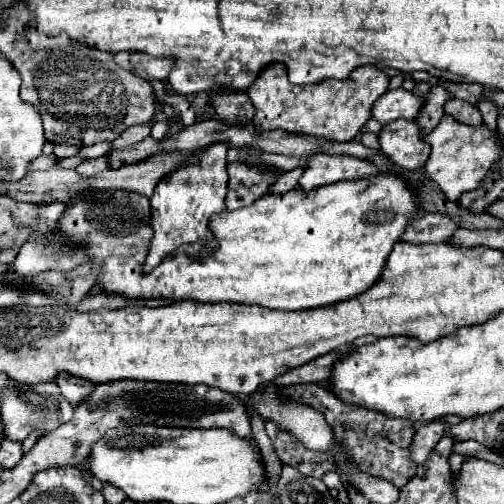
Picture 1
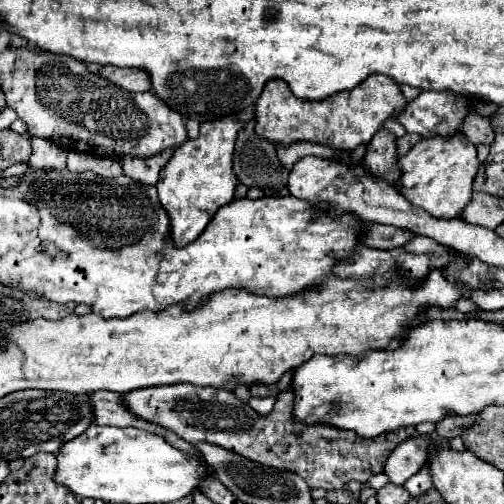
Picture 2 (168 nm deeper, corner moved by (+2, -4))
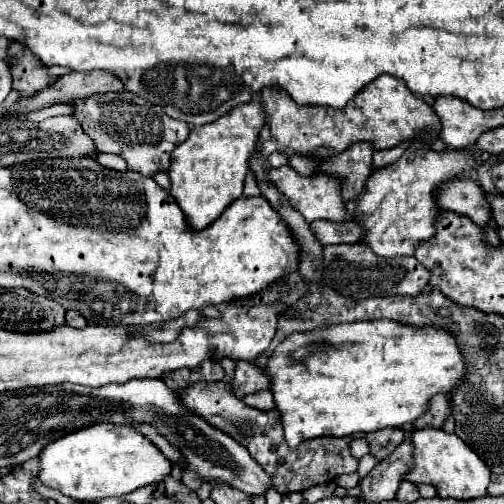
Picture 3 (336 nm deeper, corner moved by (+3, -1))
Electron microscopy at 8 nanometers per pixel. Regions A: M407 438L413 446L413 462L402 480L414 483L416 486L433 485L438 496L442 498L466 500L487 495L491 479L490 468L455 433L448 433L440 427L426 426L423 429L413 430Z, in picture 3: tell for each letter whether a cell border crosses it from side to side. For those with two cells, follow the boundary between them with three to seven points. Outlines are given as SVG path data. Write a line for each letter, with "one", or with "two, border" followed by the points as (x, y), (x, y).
A: one

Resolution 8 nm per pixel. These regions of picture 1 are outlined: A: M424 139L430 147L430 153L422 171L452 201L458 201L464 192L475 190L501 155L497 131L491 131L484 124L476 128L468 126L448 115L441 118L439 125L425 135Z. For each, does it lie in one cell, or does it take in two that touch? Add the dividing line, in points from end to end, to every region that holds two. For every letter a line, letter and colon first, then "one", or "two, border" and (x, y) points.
A: one

